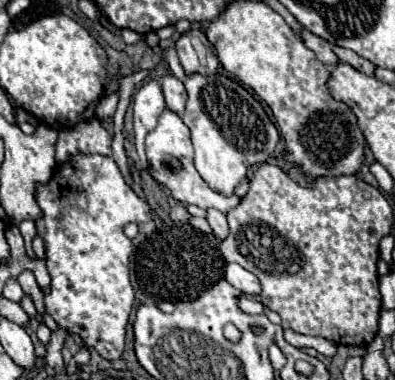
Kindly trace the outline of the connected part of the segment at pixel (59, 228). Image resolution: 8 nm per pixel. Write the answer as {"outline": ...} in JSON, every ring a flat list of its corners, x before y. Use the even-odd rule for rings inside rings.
{"outline":[[76,153,76,155,70,155,68,161,60,163,54,171,54,175,50,177,48,183,38,183,36,185,36,203,38,207,42,209,42,217,38,217,34,223,36,223,36,235,44,239,44,245,46,245,46,267,48,267,48,273,50,273,50,289,48,291,42,291,44,293,44,307,46,307,46,313,62,327,66,329,70,335,78,335,84,345,96,349,100,353,100,357,108,359,108,361,116,361,122,357,124,353,124,339,126,339,126,325,128,325,128,317,132,313,132,307,134,307,134,289,130,285,130,275,128,275,128,259,130,259,130,253,132,253,132,241,124,235,124,225,130,223,130,221,150,221,150,205,140,199,124,181,122,173,118,171,116,163,112,157,106,157,106,155,86,155,86,153]]}

